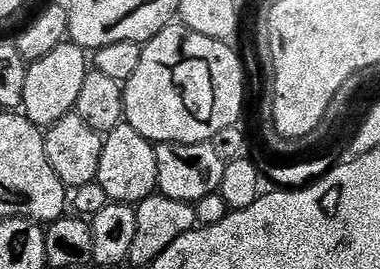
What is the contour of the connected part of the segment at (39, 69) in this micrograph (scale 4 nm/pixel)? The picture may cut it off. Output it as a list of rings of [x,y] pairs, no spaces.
[[[63,43],[48,51],[48,55],[33,62],[26,70],[21,112],[39,127],[49,127],[64,119],[75,112],[87,72],[88,53],[80,46]]]

